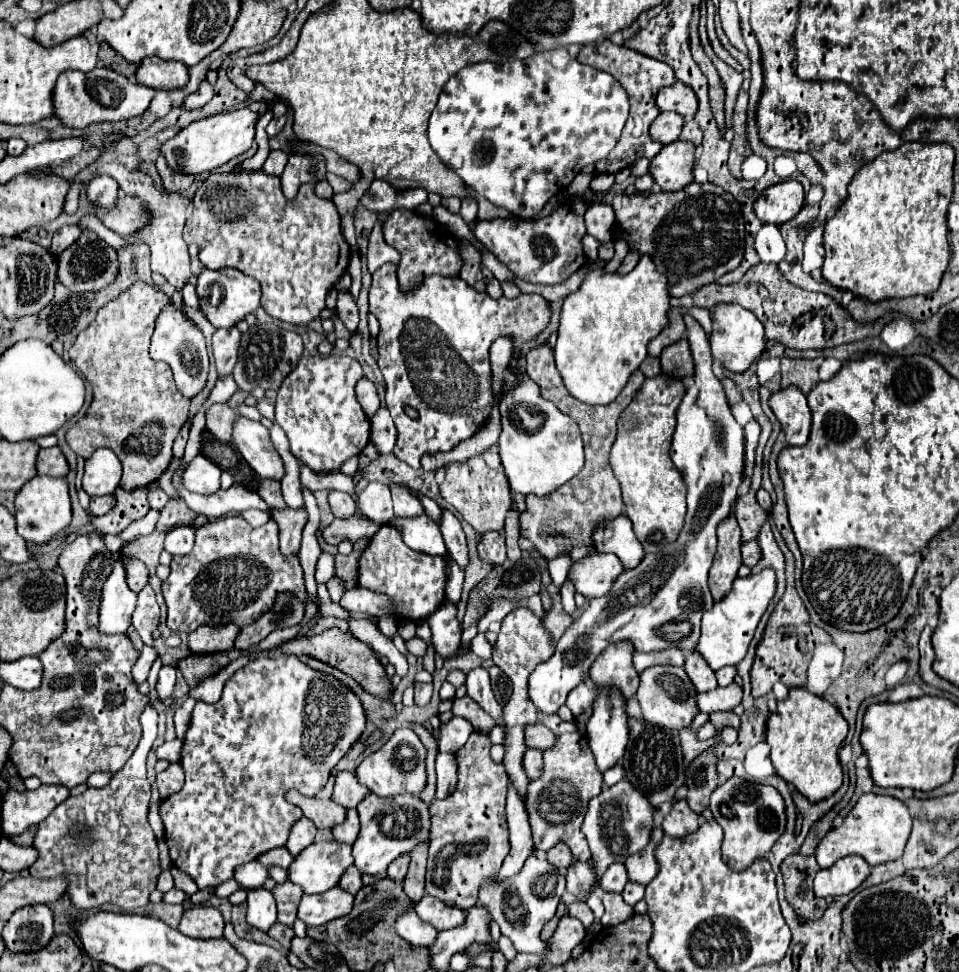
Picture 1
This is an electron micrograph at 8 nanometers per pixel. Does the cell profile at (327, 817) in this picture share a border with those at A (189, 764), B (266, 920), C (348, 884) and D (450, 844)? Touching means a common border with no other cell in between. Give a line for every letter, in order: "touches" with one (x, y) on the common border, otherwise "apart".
A: touches (295, 804)
B: apart
C: apart
D: apart

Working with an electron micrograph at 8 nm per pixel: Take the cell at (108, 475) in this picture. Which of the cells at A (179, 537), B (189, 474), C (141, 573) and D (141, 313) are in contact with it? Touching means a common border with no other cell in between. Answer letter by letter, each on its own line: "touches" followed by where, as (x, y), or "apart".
A: apart
B: apart
C: apart
D: touches (115, 455)

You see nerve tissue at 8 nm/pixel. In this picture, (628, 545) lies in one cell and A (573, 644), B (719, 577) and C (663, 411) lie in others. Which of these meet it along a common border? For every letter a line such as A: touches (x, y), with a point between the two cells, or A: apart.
A: touches (637, 564)
B: apart
C: touches (634, 533)

